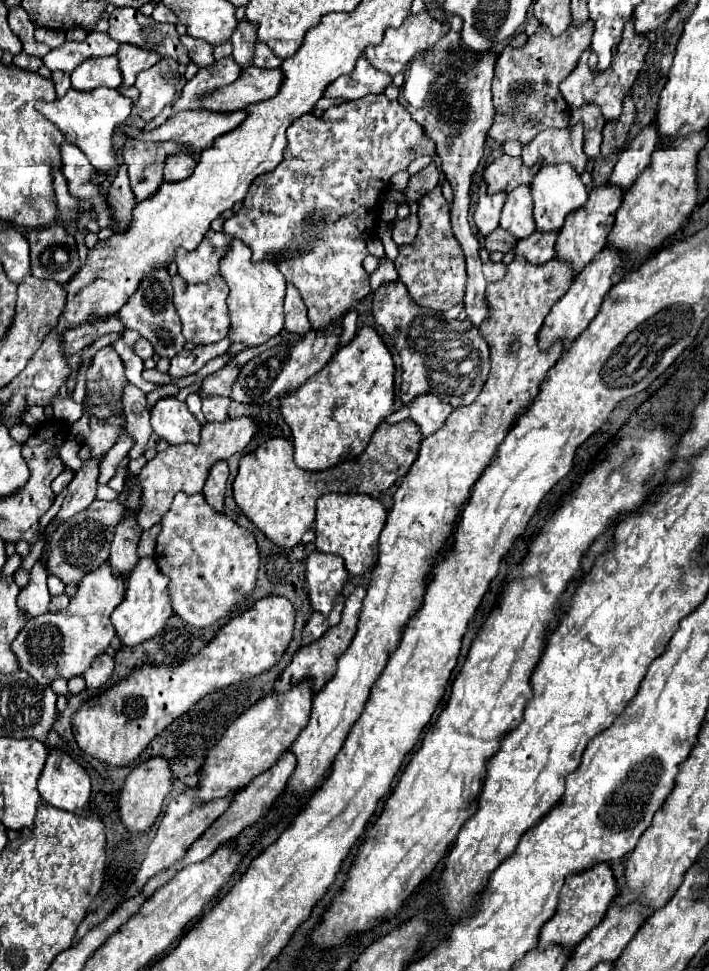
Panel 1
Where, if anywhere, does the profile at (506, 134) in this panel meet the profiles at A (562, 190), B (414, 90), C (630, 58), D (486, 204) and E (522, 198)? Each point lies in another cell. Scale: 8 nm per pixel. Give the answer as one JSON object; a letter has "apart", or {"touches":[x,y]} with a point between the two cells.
{"A":"apart","B":{"touches":[491,94]},"C":{"touches":[567,77]},"D":"apart","E":"apart"}

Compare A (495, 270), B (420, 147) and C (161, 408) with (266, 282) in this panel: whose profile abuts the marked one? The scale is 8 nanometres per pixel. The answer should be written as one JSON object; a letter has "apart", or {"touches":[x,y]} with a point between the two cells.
{"A":"apart","B":{"touches":[262,260]},"C":"apart"}

